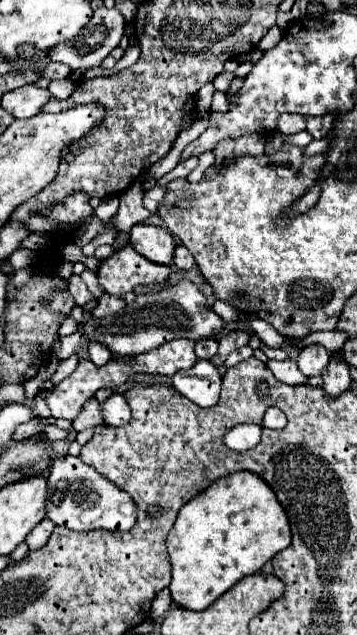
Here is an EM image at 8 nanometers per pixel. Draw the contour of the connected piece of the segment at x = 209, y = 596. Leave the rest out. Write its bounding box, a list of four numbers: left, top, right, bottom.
[167,471,289,611]

